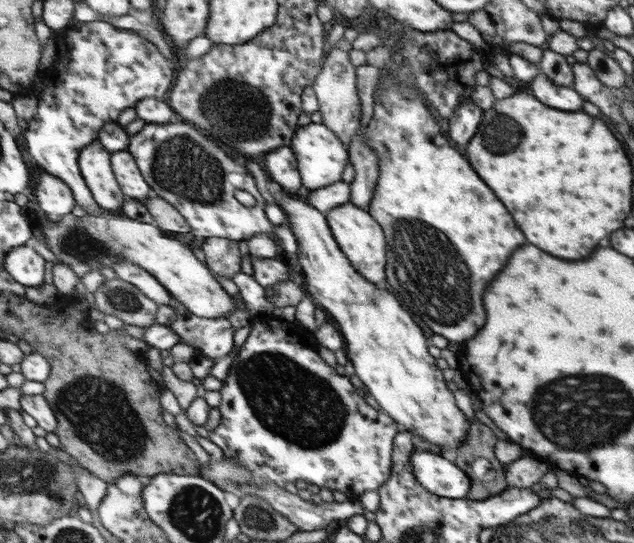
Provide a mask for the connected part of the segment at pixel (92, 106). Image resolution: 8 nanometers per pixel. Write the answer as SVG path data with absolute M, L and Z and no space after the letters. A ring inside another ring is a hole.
M73 20L66 32L65 50L61 56L62 68L50 73L57 75L47 84L43 94L39 94L37 115L29 123L24 135L29 154L36 164L47 174L63 179L75 194L79 206L83 206L89 216L101 216L106 210L95 200L86 184L79 166L81 151L93 141L98 140L105 124L117 121L123 110L135 108L143 98L153 97L163 101L175 80L175 70L171 62L159 52L159 48L142 38L139 32L119 29L104 21L80 22Z

